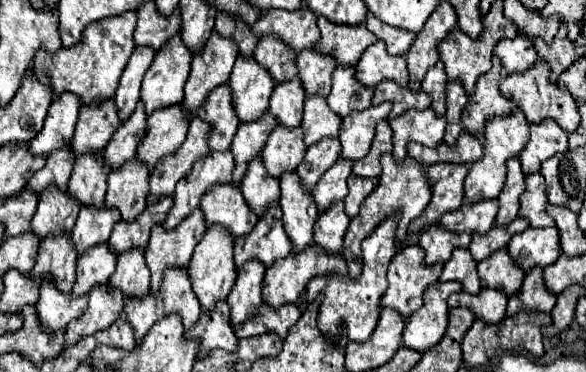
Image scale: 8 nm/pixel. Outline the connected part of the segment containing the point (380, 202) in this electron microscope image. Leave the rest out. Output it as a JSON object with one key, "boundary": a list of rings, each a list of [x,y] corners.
{"boundary":[[[384,154],[382,156],[382,176],[380,176],[380,182],[376,186],[376,190],[362,202],[360,206],[360,212],[358,216],[354,216],[350,220],[350,226],[346,230],[346,236],[344,236],[344,246],[342,246],[342,258],[346,260],[348,264],[348,276],[352,280],[356,280],[362,272],[362,256],[360,256],[360,244],[364,238],[368,238],[380,222],[384,222],[386,218],[394,216],[394,214],[400,214],[400,220],[398,220],[398,230],[396,230],[396,236],[398,236],[398,246],[402,242],[402,238],[406,236],[406,228],[408,224],[418,218],[422,214],[422,210],[426,208],[426,204],[430,202],[430,184],[422,172],[422,166],[418,162],[414,162],[412,158],[406,158],[404,162],[394,162],[390,154]]]}

